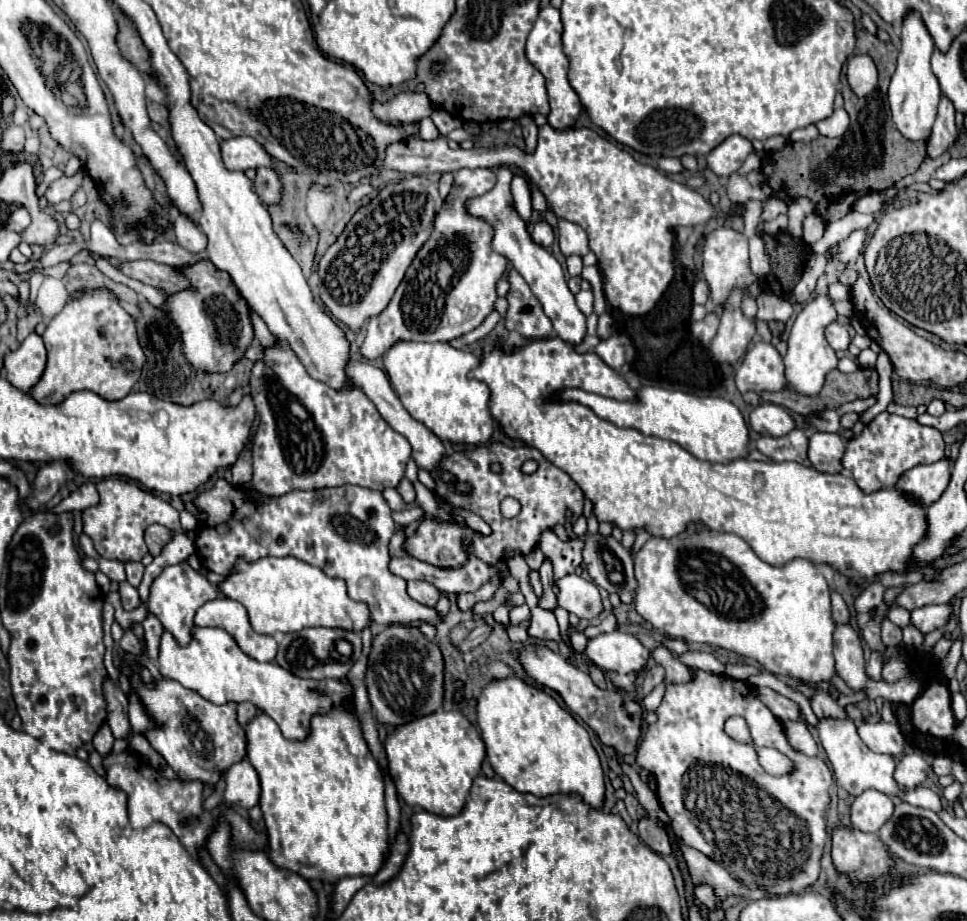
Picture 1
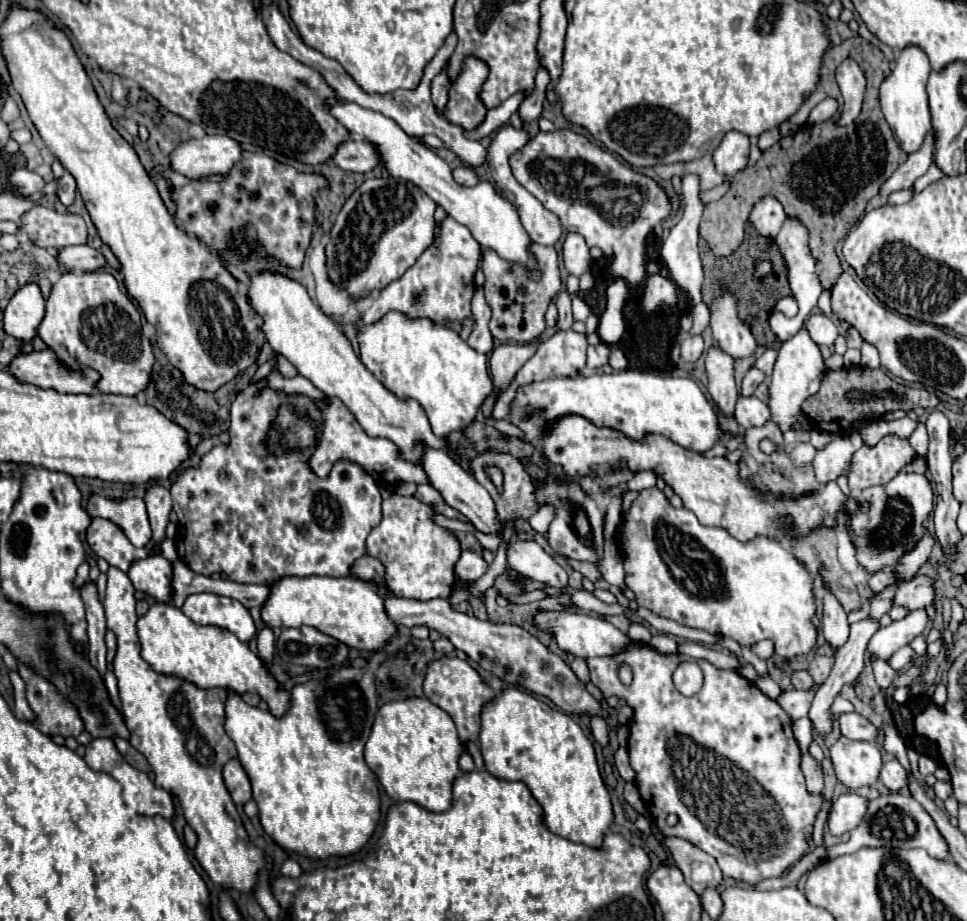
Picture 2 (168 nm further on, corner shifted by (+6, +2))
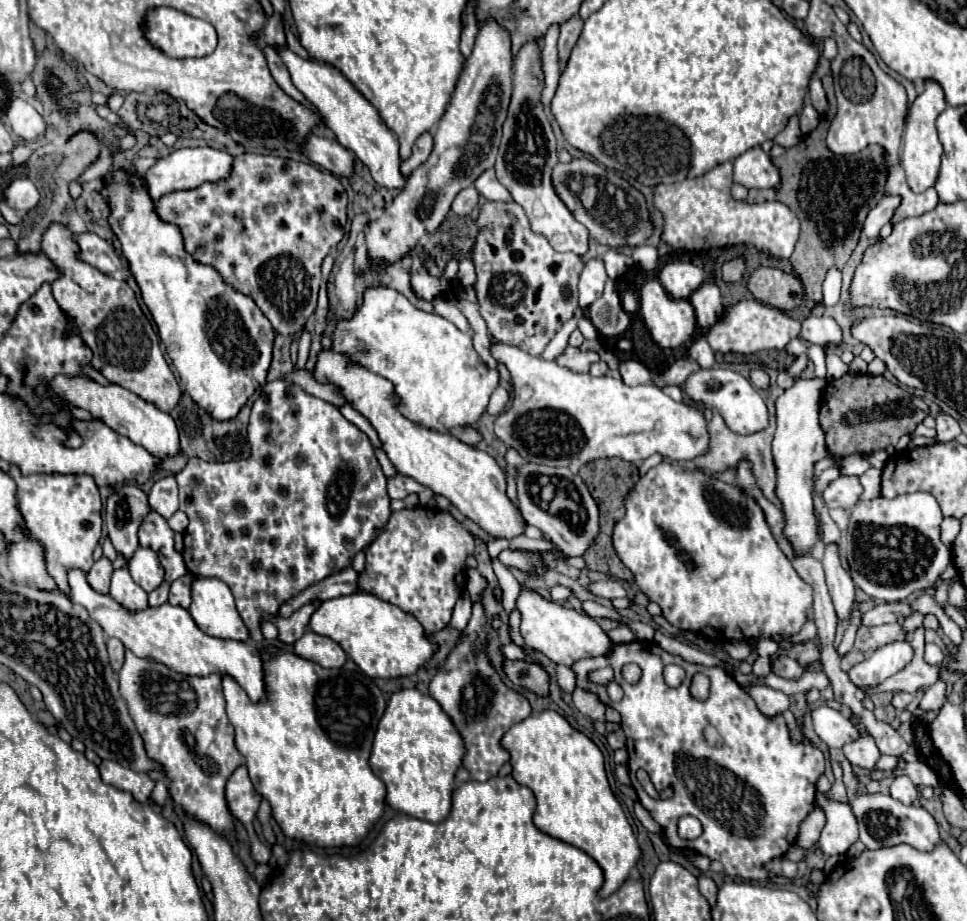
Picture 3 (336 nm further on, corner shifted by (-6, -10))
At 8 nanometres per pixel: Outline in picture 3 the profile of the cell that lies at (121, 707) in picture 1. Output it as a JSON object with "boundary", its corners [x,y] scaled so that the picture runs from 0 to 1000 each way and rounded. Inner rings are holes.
{"boundary":[[[105,605],[103,609],[97,611],[97,616],[93,618],[91,622],[91,633],[97,642],[105,644],[105,646],[112,646],[114,644],[114,626],[116,626],[116,611]]]}

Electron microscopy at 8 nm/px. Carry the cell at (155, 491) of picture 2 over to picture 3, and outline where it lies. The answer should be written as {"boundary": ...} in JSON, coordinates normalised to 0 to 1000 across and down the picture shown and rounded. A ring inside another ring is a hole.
{"boundary":[[[168,518],[159,524],[153,537],[157,555],[165,557],[170,564],[176,564],[184,555],[184,529],[180,518]]]}

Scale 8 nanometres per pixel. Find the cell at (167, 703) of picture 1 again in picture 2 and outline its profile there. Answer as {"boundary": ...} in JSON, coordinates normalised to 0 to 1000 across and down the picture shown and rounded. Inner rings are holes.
{"boundary":[[[114,616],[110,624],[112,624],[112,635],[110,635],[110,646],[108,646],[110,676],[112,676],[112,683],[118,685],[122,692],[122,707],[116,718],[116,724],[118,724],[120,737],[122,737],[124,765],[126,765],[126,772],[130,779],[130,787],[134,792],[134,809],[139,813],[143,813],[157,831],[157,837],[161,841],[159,852],[165,857],[172,857],[186,870],[186,876],[190,881],[194,896],[205,907],[205,917],[201,922],[201,928],[203,928],[205,937],[209,939],[209,944],[215,948],[217,957],[223,961],[234,961],[244,967],[261,967],[261,963],[265,959],[265,950],[273,941],[273,924],[256,913],[248,885],[230,848],[230,833],[238,824],[244,822],[242,805],[232,794],[234,752],[228,746],[207,748],[192,737],[159,729],[145,713],[145,700],[143,700],[143,689],[141,689],[143,668],[141,668],[139,635],[132,629],[132,624],[120,616]]]}

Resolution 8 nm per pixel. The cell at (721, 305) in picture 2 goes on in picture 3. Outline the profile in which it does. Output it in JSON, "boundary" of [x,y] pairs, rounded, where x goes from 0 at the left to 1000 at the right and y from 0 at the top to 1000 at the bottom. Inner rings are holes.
{"boundary":[[[784,397],[782,401],[776,403],[776,416],[784,422],[792,422],[794,420],[794,407],[790,398]]]}

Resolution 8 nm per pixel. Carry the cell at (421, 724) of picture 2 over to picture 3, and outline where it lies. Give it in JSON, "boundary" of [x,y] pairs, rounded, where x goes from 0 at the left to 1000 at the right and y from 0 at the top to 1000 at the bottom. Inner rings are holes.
{"boundary":[[[416,748],[407,752],[401,761],[399,774],[393,781],[389,800],[387,800],[387,811],[383,820],[383,833],[393,844],[401,857],[399,861],[399,872],[416,883],[422,883],[426,887],[434,887],[438,891],[455,894],[463,887],[467,878],[467,861],[472,857],[472,837],[478,833],[478,824],[482,820],[482,809],[463,779],[463,774],[443,755],[436,755],[430,748]]]}

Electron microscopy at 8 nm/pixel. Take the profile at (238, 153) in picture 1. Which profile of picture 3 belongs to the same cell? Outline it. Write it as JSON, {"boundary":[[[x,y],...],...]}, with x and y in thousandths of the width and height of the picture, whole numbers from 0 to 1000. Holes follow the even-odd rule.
{"boundary":[[[194,160],[194,162],[182,162],[176,168],[163,173],[161,179],[149,188],[149,192],[153,199],[155,214],[163,218],[172,210],[194,207],[194,205],[207,203],[213,197],[223,199],[228,194],[236,194],[240,190],[240,177],[242,177],[242,170],[236,164],[228,164],[219,160]]]}

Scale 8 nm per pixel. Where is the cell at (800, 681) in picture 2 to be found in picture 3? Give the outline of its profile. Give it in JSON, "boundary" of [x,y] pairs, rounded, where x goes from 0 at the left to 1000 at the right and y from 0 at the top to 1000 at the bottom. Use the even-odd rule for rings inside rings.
{"boundary":[[[811,709],[802,711],[802,716],[798,718],[798,729],[805,735],[811,735],[815,739],[825,739],[831,733],[831,726],[825,722],[825,718],[815,713],[815,711],[811,711]]]}

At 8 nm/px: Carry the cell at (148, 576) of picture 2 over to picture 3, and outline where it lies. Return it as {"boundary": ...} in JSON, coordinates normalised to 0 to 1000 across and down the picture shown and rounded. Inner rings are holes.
{"boundary":[[[143,594],[143,598],[139,600],[139,605],[132,611],[132,620],[134,620],[137,629],[151,644],[157,644],[159,640],[163,640],[170,633],[170,618],[168,618],[161,600],[157,600],[157,596]]]}

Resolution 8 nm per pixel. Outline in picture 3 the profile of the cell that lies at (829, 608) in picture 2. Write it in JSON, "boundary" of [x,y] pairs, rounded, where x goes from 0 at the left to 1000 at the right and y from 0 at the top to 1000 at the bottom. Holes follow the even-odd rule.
{"boundary":[[[862,592],[854,594],[850,613],[854,620],[854,635],[856,635],[856,644],[860,648],[862,661],[865,661],[865,670],[869,674],[873,674],[879,670],[879,661],[883,655],[883,633],[881,633],[879,624],[871,618],[867,598]]]}

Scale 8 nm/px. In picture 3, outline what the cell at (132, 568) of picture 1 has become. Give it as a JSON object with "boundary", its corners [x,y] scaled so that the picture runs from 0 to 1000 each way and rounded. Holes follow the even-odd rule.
{"boundary":[[[143,527],[122,529],[110,548],[110,574],[122,603],[132,611],[143,596],[141,577],[155,555],[153,540]]]}

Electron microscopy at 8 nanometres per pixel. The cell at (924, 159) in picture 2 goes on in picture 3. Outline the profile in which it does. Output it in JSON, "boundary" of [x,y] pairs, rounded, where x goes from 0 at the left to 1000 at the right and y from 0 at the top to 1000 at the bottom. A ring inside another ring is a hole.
{"boundary":[[[918,212],[918,214],[914,214],[914,216],[910,218],[910,223],[906,223],[906,225],[898,231],[891,253],[893,253],[896,257],[900,257],[900,260],[906,260],[908,253],[910,253],[910,249],[922,238],[922,233],[925,233],[925,229],[929,227],[931,218],[933,218],[931,212]]]}

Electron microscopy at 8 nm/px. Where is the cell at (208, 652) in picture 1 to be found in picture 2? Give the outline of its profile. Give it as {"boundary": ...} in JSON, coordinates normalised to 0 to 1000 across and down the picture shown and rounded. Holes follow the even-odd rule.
{"boundary":[[[157,655],[153,663],[143,670],[141,676],[145,709],[163,731],[190,735],[209,748],[215,746],[238,746],[244,752],[267,752],[277,763],[279,774],[290,779],[300,768],[300,752],[287,748],[285,737],[265,709],[259,707],[256,698],[250,698],[242,687],[230,681],[201,679],[184,659],[176,655]]]}

